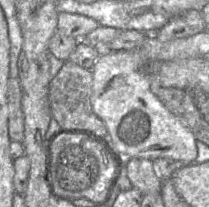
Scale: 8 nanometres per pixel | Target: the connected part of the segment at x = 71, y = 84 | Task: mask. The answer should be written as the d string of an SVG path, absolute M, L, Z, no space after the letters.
M66 61L59 73L51 80L49 87L49 104L52 118L61 130L91 131L107 137L107 128L96 116L91 104L93 76L91 70L84 69L73 62Z

